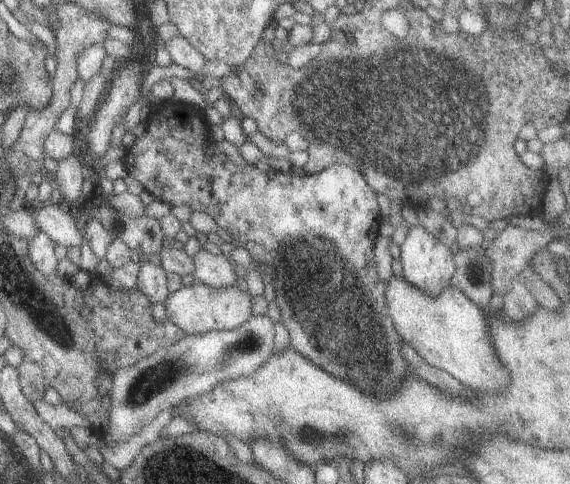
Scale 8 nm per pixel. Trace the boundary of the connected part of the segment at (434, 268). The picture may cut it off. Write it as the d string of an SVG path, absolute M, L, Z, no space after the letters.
M411 225L406 230L406 236L398 245L398 260L401 264L402 278L407 280L411 286L423 290L430 296L437 296L445 286L448 286L454 272L450 248L443 246L439 240L435 240L420 225L418 227Z

